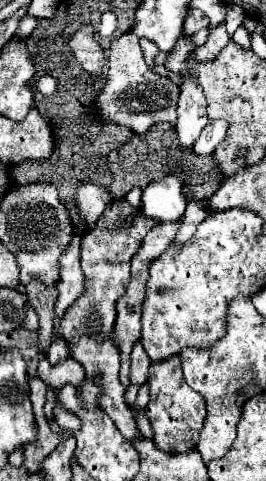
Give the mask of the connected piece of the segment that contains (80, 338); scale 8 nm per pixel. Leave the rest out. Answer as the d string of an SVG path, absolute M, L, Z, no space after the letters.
M113 200L109 204L105 216L97 222L97 228L81 240L81 266L83 272L89 280L89 288L77 300L71 308L67 308L65 316L59 322L57 334L67 340L71 348L71 356L83 364L87 378L93 380L93 376L99 372L103 376L101 386L105 388L105 400L101 400L101 408L109 418L115 422L119 432L125 436L127 442L135 442L139 432L137 424L133 420L133 412L125 402L125 388L121 388L119 382L119 372L117 372L117 348L113 348L113 312L115 312L115 302L125 294L125 286L129 284L129 268L131 268L131 258L137 254L141 248L141 240L145 232L149 232L149 226L153 226L157 220L137 220L133 228L113 228L109 232L105 224L113 224L113 220L121 220L121 216L129 216L129 212L135 212L125 200Z

